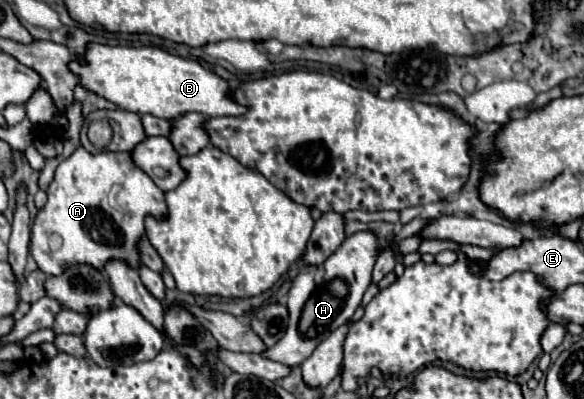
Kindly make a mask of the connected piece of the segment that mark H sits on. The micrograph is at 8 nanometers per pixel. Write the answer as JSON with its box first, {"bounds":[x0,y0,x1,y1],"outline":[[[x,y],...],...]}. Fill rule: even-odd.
{"bounds":[261,231,377,365],"outline":[[[361,231],[343,241],[343,245],[321,265],[305,267],[297,273],[289,291],[289,325],[285,335],[261,355],[285,365],[301,365],[315,347],[325,341],[339,325],[343,325],[361,305],[363,293],[371,283],[371,271],[377,259],[377,237],[371,231]]]}

